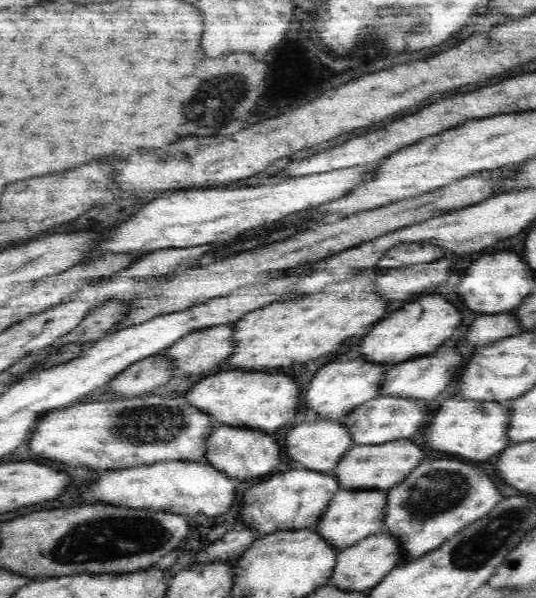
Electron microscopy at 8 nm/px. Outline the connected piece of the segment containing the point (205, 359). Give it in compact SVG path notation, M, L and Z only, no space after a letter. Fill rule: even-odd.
M228 325L194 331L166 348L165 357L172 362L176 373L194 375L224 365L233 350L233 327Z

